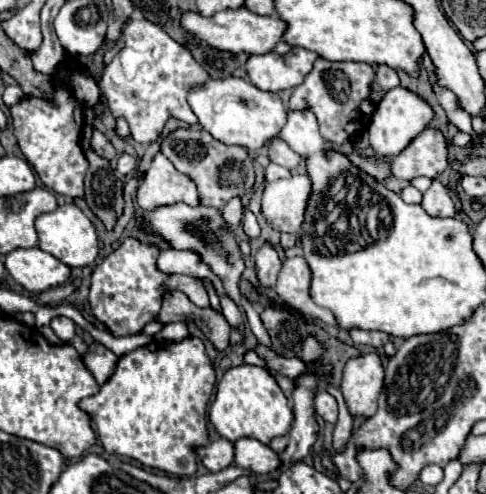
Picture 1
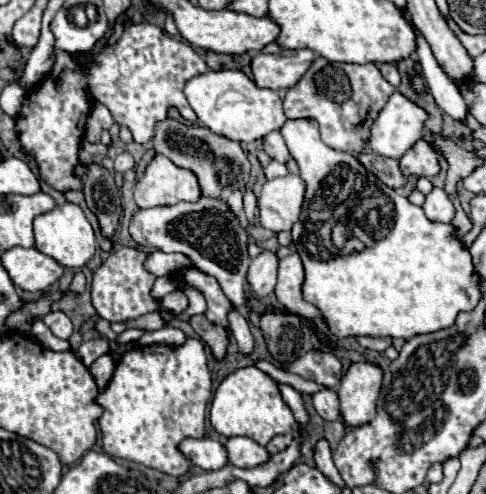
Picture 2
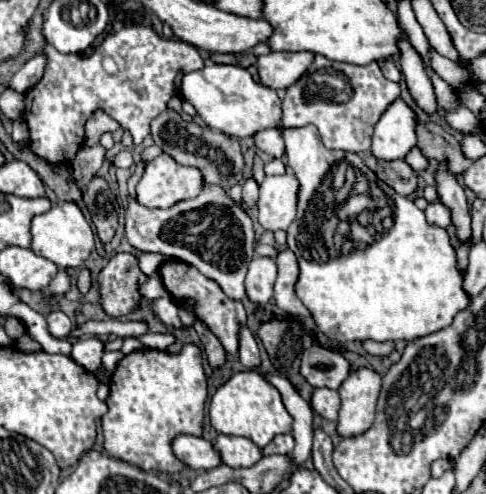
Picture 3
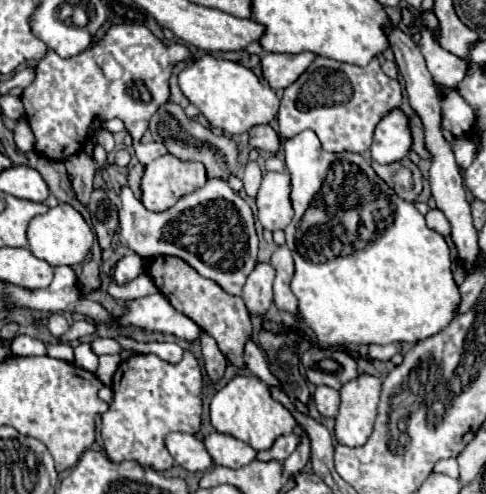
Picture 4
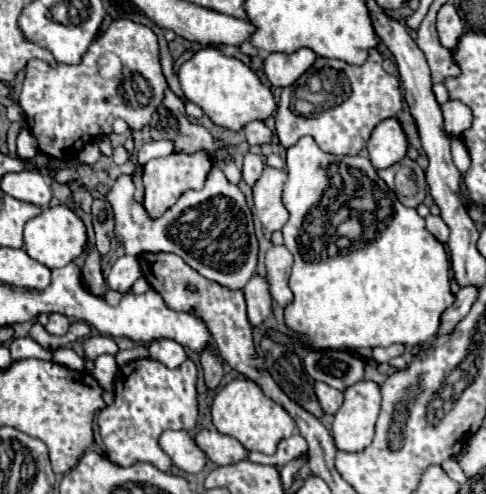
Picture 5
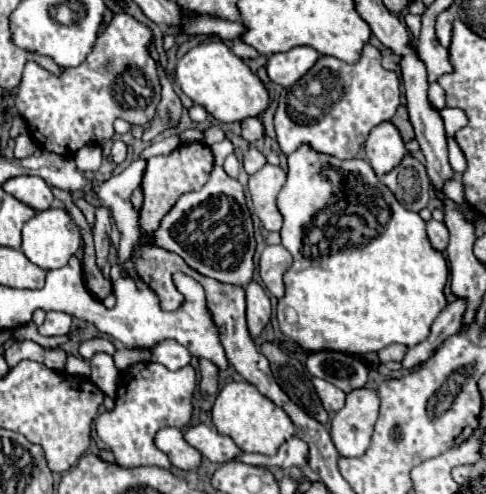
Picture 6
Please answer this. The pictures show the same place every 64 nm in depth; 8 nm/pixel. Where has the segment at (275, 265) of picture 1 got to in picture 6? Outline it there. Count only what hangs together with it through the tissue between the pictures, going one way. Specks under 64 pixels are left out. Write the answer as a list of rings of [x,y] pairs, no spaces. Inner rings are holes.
[[[250,282],[246,288],[246,320],[252,338],[256,338],[270,320],[270,298],[258,282]]]

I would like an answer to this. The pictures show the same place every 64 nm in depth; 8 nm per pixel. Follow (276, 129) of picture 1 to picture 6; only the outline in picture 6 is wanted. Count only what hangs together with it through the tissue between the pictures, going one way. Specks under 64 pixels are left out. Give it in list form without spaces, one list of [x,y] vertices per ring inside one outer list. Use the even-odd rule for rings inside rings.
[[[222,40],[198,44],[186,56],[182,56],[176,64],[176,80],[182,92],[192,98],[194,104],[204,106],[208,114],[224,124],[260,116],[270,106],[270,96],[262,80],[238,56],[234,56]]]

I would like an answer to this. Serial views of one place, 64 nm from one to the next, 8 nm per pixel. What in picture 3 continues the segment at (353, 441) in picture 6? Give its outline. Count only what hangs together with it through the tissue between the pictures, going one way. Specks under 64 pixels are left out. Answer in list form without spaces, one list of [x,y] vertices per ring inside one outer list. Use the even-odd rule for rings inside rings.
[[[358,368],[350,372],[348,380],[344,380],[344,384],[338,388],[342,398],[338,416],[340,436],[356,436],[372,426],[380,382],[382,376],[372,368]]]

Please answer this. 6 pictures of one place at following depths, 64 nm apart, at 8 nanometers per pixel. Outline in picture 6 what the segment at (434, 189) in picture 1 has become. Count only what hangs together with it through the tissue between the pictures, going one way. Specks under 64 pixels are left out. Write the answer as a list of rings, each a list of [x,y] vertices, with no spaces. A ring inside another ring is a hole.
[[[428,220],[426,222],[426,232],[428,232],[430,242],[436,250],[446,250],[446,246],[448,246],[448,228],[444,226],[444,222]]]

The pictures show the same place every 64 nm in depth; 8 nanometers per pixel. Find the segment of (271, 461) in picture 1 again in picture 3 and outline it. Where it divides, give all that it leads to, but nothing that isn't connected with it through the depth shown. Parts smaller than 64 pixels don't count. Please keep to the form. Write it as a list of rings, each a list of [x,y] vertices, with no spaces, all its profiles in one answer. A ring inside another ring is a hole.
[[[220,434],[214,440],[214,446],[220,452],[224,464],[232,468],[248,468],[262,458],[262,450],[256,448],[256,444],[252,444],[252,440],[248,438]]]

